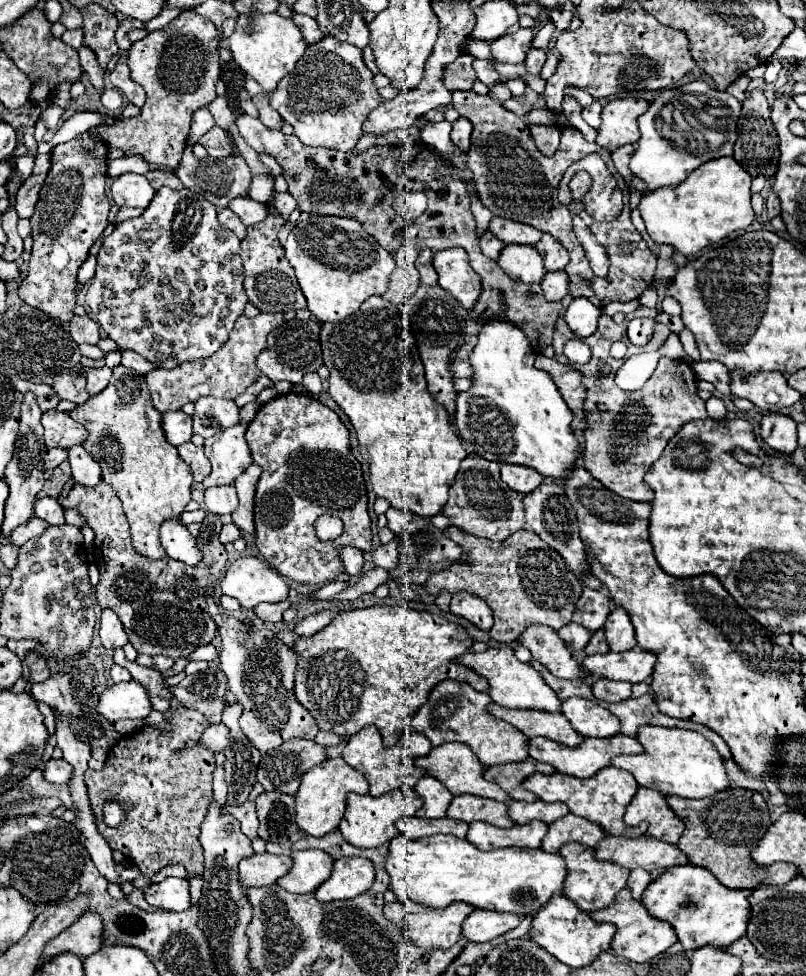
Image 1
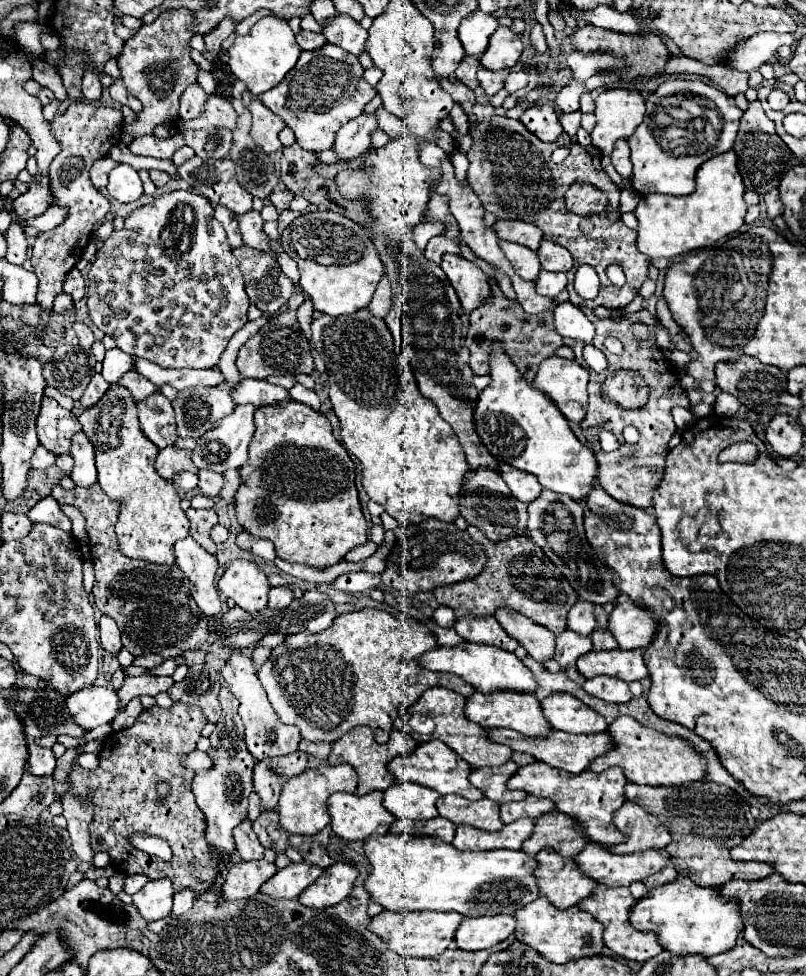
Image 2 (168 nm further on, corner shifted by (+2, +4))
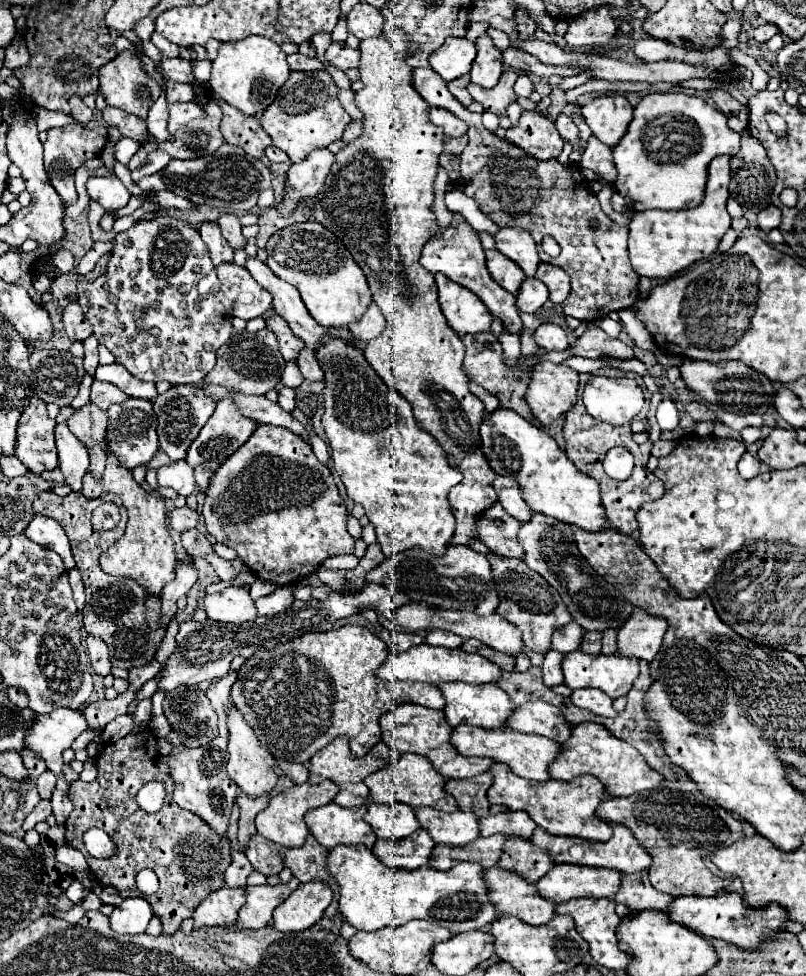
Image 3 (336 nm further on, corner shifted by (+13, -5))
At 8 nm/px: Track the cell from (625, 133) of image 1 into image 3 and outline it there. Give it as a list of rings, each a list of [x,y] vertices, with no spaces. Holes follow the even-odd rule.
[[[602,95],[586,101],[582,117],[602,143],[614,147],[624,137],[632,121],[632,111],[634,109],[624,95]]]

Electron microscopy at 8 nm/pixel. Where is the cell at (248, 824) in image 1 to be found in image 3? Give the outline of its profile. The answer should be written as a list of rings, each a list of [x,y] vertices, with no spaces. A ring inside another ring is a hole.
[[[232,849],[232,863],[226,869],[226,873],[224,873],[226,887],[232,887],[232,889],[240,887],[240,889],[244,889],[246,887],[246,879],[248,879],[248,875],[252,871],[254,869],[252,869],[250,861],[246,861],[246,855],[240,853],[238,849]]]

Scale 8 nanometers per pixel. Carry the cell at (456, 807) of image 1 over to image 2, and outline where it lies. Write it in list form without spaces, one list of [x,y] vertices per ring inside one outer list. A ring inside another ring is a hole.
[[[441,796],[437,800],[439,816],[455,822],[455,824],[471,824],[481,830],[499,830],[505,824],[499,818],[499,804],[483,798],[479,802],[465,800],[461,796]]]

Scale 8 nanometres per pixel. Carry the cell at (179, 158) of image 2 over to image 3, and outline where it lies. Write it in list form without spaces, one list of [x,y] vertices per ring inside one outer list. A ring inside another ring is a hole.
[[[152,151],[152,153],[146,157],[146,161],[144,161],[138,169],[134,169],[134,171],[132,171],[132,179],[134,179],[134,183],[136,183],[138,179],[142,179],[144,175],[152,175],[152,173],[156,173],[156,171],[164,169],[164,167],[168,165],[168,161],[170,161],[170,159],[172,159],[172,157],[170,157],[168,153]]]

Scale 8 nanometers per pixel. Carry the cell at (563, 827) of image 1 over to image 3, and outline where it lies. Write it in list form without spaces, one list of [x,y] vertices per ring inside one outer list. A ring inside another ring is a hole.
[[[508,837],[502,847],[498,867],[534,883],[542,875],[546,875],[554,865],[550,865],[550,857],[546,857],[546,853],[538,853],[538,849],[534,849],[534,845],[530,845],[528,839]]]

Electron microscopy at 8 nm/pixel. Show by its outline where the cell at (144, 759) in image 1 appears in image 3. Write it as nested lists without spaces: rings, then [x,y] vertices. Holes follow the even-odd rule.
[[[146,729],[146,739],[138,735],[126,735],[116,743],[106,745],[96,757],[98,777],[92,783],[74,781],[68,789],[68,797],[74,803],[74,811],[66,819],[66,843],[84,853],[92,877],[100,885],[114,887],[124,899],[144,897],[152,905],[152,913],[162,921],[162,935],[178,931],[180,923],[190,917],[198,903],[210,893],[224,887],[224,871],[230,865],[230,841],[218,835],[198,815],[180,809],[168,793],[174,783],[170,775],[160,773],[156,767],[158,747],[152,731]],[[148,781],[160,781],[166,787],[164,805],[160,811],[148,815],[136,803],[136,793]],[[90,827],[104,829],[116,843],[118,853],[108,859],[94,859],[84,851],[82,835]],[[142,869],[152,869],[160,879],[160,889],[154,895],[144,895],[136,887],[136,875]]]

